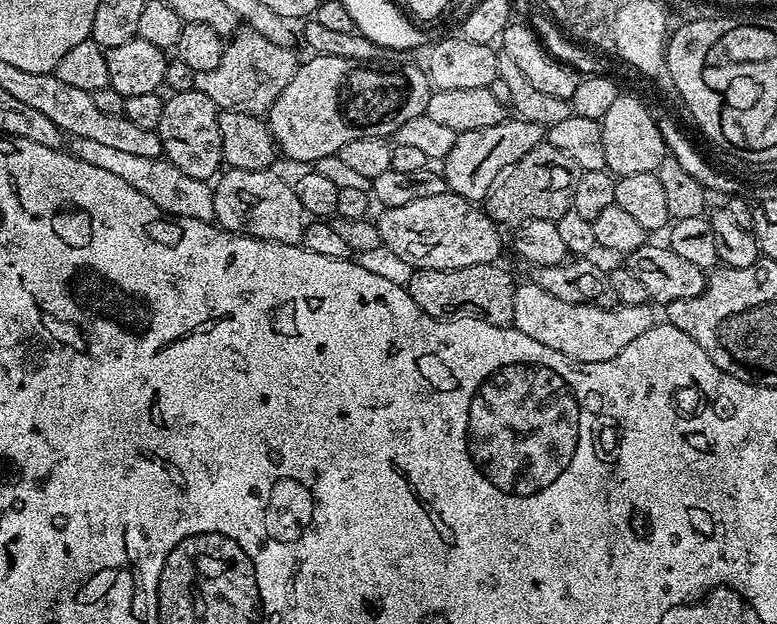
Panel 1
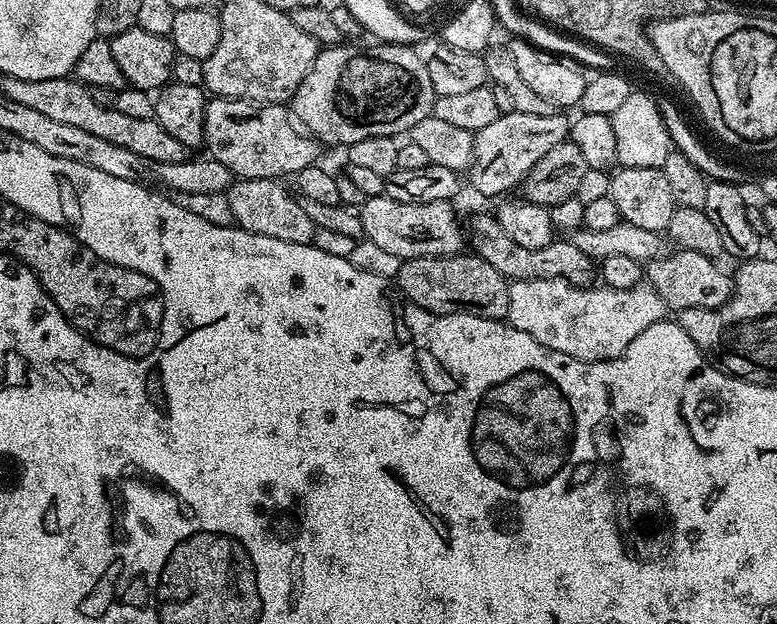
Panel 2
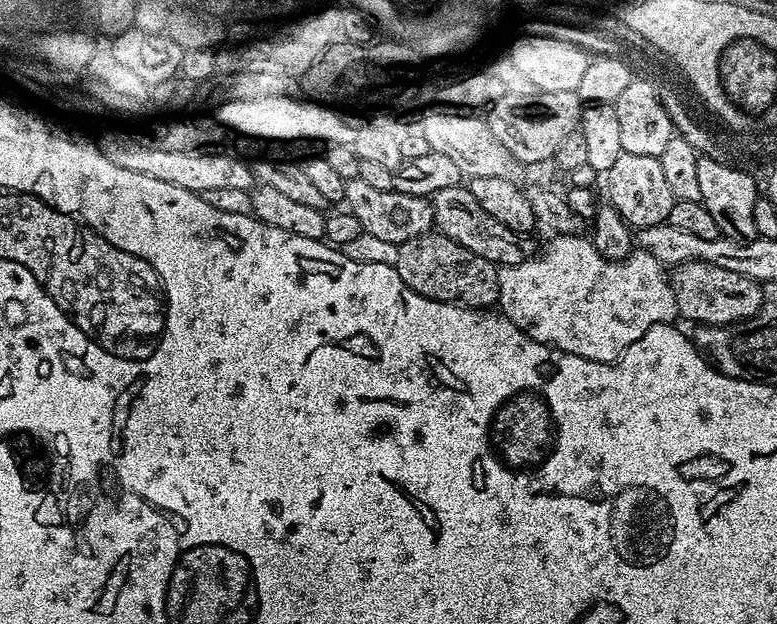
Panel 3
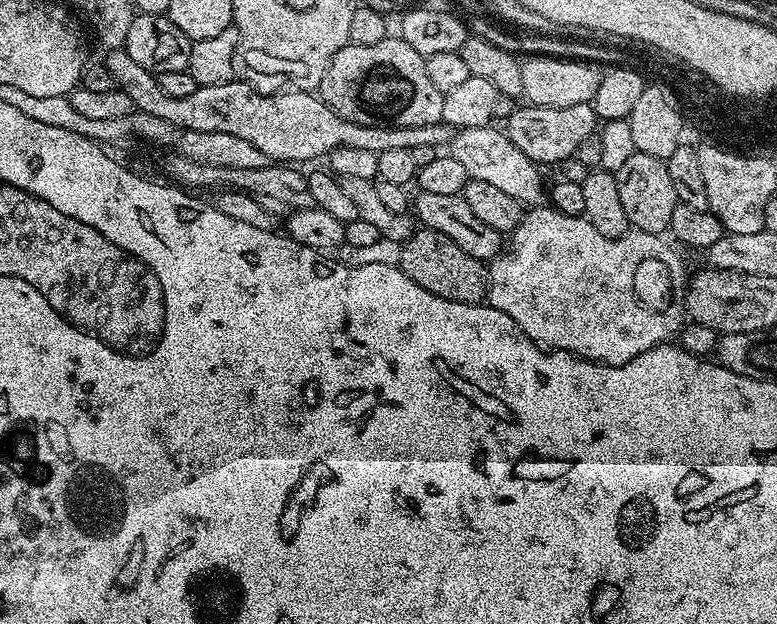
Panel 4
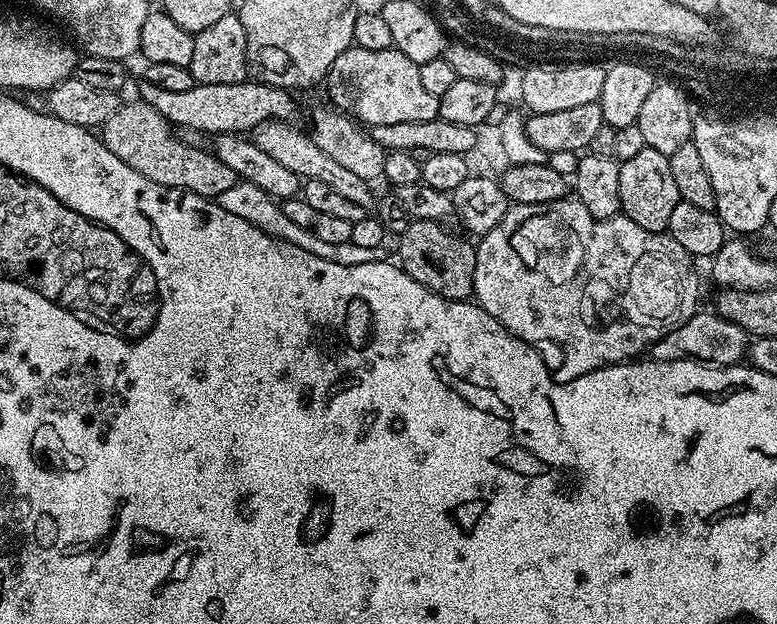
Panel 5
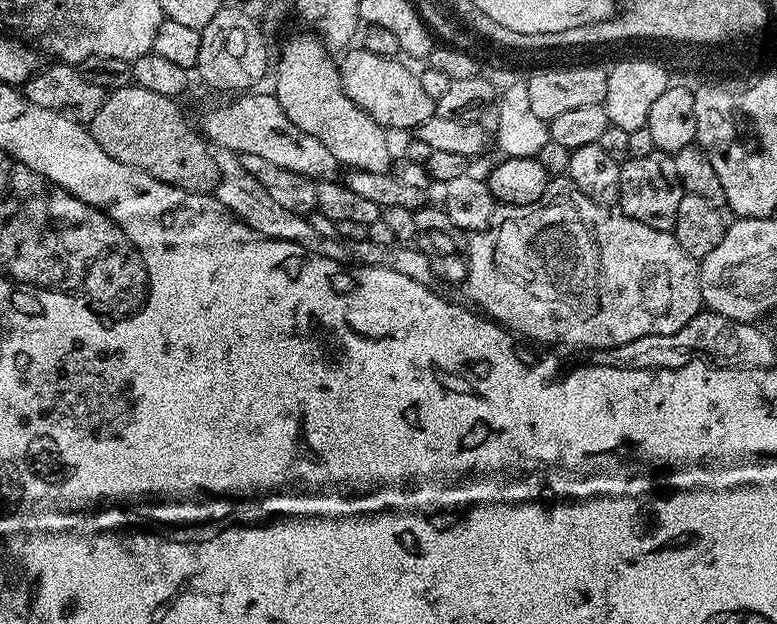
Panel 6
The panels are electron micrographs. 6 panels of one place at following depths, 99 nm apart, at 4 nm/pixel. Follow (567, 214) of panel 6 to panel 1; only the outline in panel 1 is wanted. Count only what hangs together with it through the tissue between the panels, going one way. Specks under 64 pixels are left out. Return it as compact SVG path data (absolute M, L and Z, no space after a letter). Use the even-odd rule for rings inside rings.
M534 282L517 283L514 294L514 318L512 324L526 338L534 338L534 342L542 342L542 346L550 346L550 350L558 350L558 354L566 354L566 358L586 362L606 362L634 338L646 334L654 326L651 307L648 304L617 303L614 308L600 308L597 304L575 304L562 302L562 298L554 298L554 294L546 294L542 286Z

